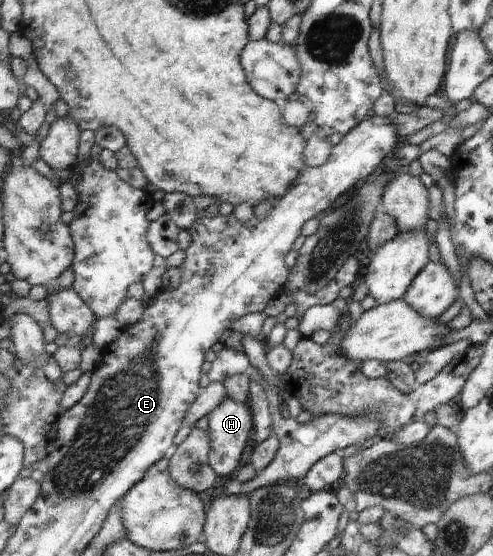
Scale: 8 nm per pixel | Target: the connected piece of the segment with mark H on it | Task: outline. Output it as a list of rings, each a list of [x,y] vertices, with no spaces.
[[[229,396],[217,406],[215,411],[208,415],[209,432],[213,444],[212,464],[220,476],[227,475],[229,477],[239,469],[243,453],[245,453],[249,441],[253,438],[256,431],[256,419],[254,413],[251,413],[251,409],[249,409],[250,406],[251,403],[246,404]]]

